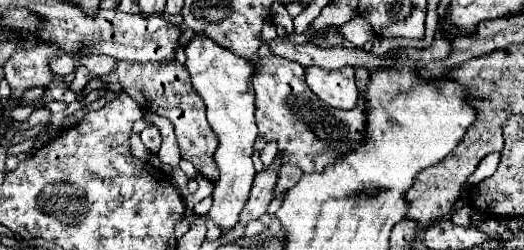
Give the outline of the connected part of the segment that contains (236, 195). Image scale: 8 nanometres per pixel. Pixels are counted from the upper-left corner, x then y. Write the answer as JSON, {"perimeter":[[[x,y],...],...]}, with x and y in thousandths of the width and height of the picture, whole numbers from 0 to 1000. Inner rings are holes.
{"perimeter":[[[403,152],[365,160],[365,176],[353,192],[353,216],[368,352],[387,392],[395,424],[399,504],[418,552],[410,656],[422,704],[410,728],[399,872],[418,896],[426,928],[433,928],[456,888],[456,848],[475,792],[475,760],[487,712],[487,672],[479,640],[483,576],[494,536],[487,496],[487,376],[479,352],[479,304],[487,296],[487,264],[479,256],[479,240],[460,240],[460,224],[448,224],[441,200],[410,176]]]}

